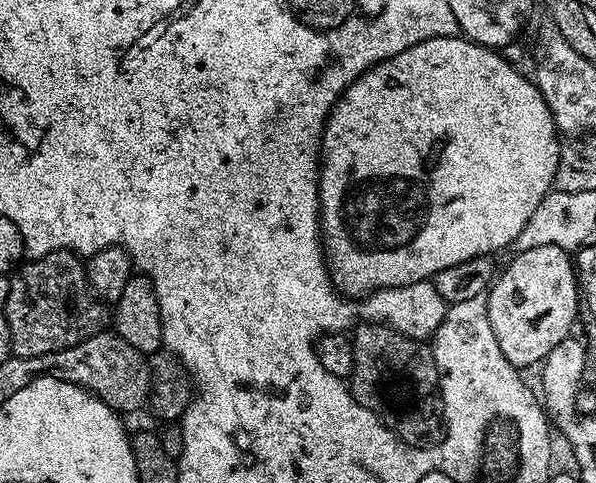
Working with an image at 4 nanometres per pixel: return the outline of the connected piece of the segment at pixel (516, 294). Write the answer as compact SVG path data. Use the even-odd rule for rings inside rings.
M558 246L531 248L514 253L509 267L496 275L495 281L487 291L489 299L489 319L491 332L495 332L495 340L499 340L499 348L503 348L503 356L512 366L526 368L536 367L544 362L545 357L563 339L570 337L572 324L579 318L579 279L575 273L575 262L570 251Z

